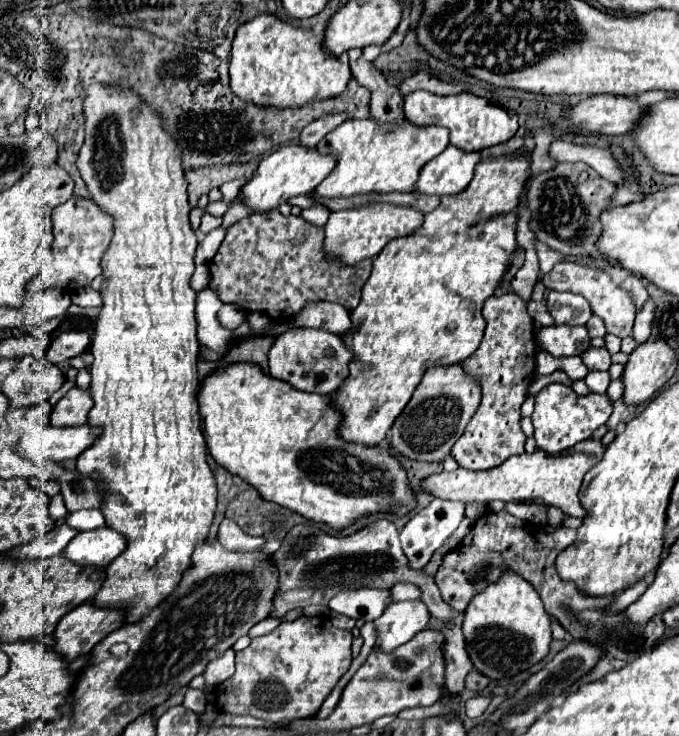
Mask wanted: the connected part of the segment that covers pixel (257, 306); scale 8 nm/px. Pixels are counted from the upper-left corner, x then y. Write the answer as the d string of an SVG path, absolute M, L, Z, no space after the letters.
M278 209L264 215L248 215L226 231L226 239L222 241L214 259L210 261L208 265L212 275L210 289L214 289L224 303L234 303L244 313L254 313L254 311L264 313L274 321L292 319L306 301L334 301L346 307L348 311L352 311L360 301L360 291L362 291L360 277L364 285L366 279L370 277L372 261L366 259L362 261L362 265L352 265L352 267L328 263L324 259L322 241L324 241L324 229L314 227L302 217L296 217L296 215L284 217Z

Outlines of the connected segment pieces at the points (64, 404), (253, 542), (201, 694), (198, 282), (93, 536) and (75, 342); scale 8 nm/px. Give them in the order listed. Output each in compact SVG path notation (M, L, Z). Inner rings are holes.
M72 387L52 409L52 425L76 427L86 423L86 415L92 409L92 397L88 391Z
M227 518L221 522L217 538L228 551L254 551L264 543L264 539L246 535L243 531L238 530L238 525Z
M188 689L186 697L184 697L184 705L188 709L192 709L194 713L202 715L204 707L206 707L206 691L202 691L202 689Z
M198 265L198 267L196 267L190 285L192 285L192 289L196 289L196 291L202 291L202 289L208 287L208 267L206 267L206 265Z
M100 527L94 531L78 533L62 551L62 555L78 565L106 567L124 549L126 549L126 539L120 533L108 527Z
M70 331L70 333L62 333L58 335L50 347L46 349L46 353L42 355L46 361L54 365L68 361L76 355L82 355L90 345L90 337L86 331Z

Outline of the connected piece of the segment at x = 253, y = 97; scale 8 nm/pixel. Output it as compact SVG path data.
M258 15L252 21L240 25L236 29L236 37L232 43L232 55L230 55L230 89L236 93L236 97L244 101L252 101L254 105L264 107L298 107L312 101L324 101L340 95L352 73L348 67L348 55L332 55L330 51L324 51L322 39L314 37L306 29L296 29L274 15Z

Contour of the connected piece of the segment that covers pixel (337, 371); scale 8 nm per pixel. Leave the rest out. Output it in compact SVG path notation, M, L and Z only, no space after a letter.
M288 329L288 333L274 337L268 357L272 377L288 381L300 391L332 395L348 377L348 363L352 359L352 353L344 347L338 335L324 329Z

